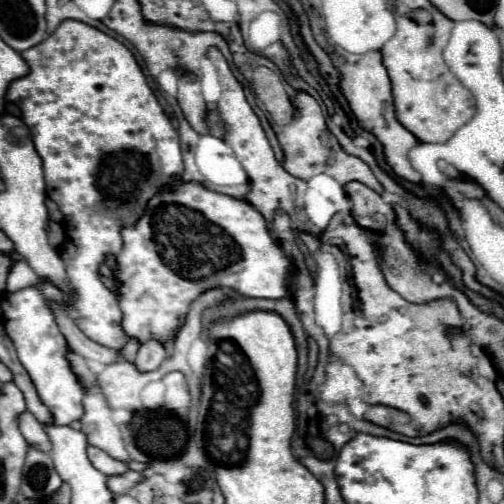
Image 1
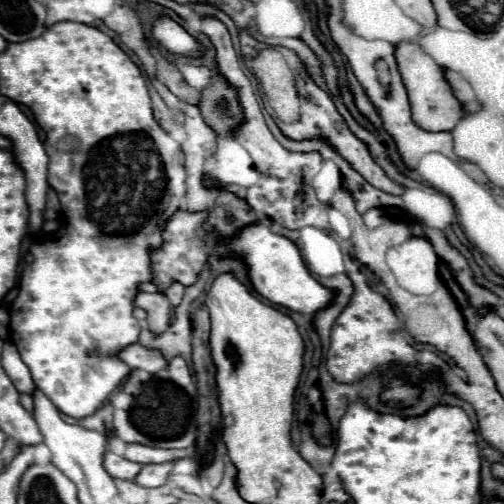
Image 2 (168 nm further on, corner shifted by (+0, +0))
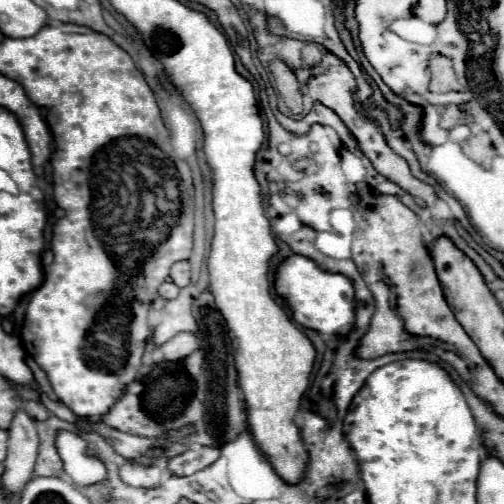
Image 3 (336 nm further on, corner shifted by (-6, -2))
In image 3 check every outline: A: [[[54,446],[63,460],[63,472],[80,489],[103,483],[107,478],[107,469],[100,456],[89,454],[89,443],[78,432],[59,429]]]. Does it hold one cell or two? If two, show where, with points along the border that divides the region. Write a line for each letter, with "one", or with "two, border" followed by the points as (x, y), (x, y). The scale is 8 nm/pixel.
A: one

